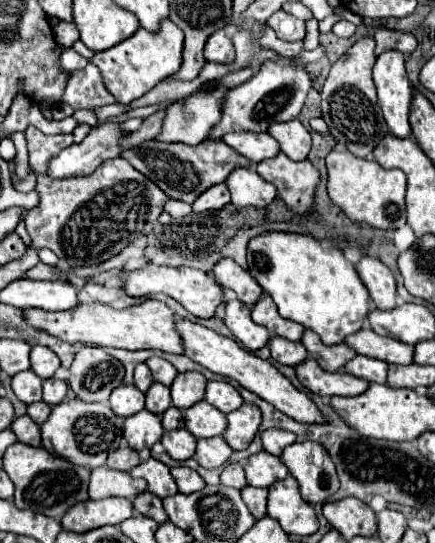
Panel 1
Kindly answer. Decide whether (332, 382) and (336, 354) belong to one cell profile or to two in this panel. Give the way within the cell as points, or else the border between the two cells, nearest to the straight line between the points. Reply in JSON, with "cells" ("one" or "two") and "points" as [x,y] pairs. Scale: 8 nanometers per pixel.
{"cells":"two","points":[[309,358],[316,360],[318,362],[318,365],[320,365],[320,367],[323,367],[326,371],[336,372],[339,370],[343,370]]}

